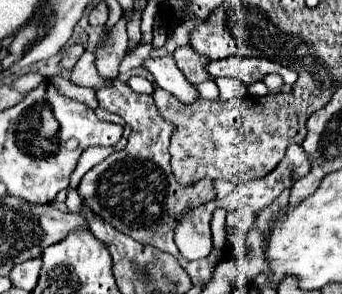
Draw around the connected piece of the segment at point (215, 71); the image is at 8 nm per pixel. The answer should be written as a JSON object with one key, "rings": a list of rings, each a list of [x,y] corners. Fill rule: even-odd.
{"rings":[[[229,57],[229,59],[211,61],[207,65],[207,71],[215,79],[219,77],[239,79],[245,85],[257,83],[269,73],[279,73],[285,85],[293,85],[297,81],[297,73],[293,69],[277,65],[269,59],[253,59],[253,57]]]}

